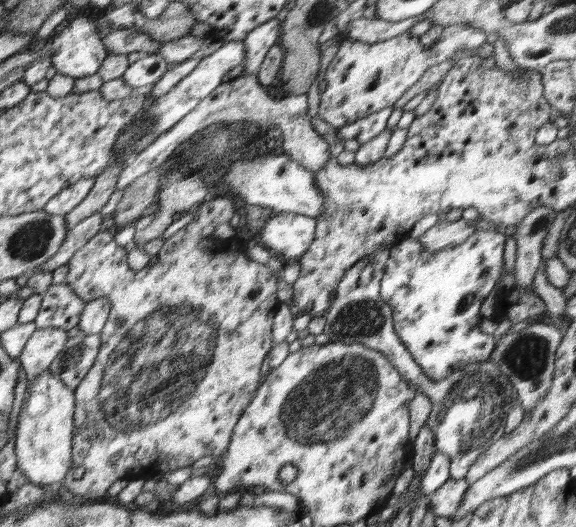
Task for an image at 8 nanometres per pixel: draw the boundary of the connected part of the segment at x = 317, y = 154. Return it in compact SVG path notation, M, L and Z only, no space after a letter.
M251 72L248 76L235 77L217 86L196 109L188 113L180 122L177 122L170 130L138 153L124 168L120 180L116 183L116 190L123 190L134 179L140 178L154 169L164 168L173 150L176 150L182 142L191 140L197 132L205 130L210 124L225 122L226 124L238 125L241 123L273 123L274 126L284 130L287 139L283 144L284 152L298 161L310 173L315 173L330 158L328 143L316 132L311 117L307 113L307 95L290 95L277 100L270 97L266 89L258 82L257 75Z

